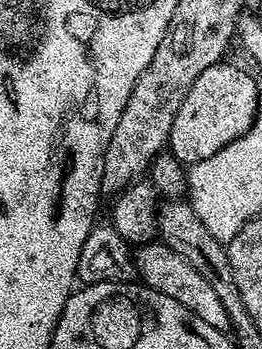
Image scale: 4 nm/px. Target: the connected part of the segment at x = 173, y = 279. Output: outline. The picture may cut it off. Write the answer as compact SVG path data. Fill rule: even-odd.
M156 239L138 246L134 250L133 256L135 271L142 284L149 286L150 289L159 290L161 295L169 295L169 299L177 299L177 303L181 303L181 307L193 311L193 315L197 315L197 319L209 323L209 327L217 327L217 331L222 333L230 330L229 315L225 312L221 299L213 292L213 287L198 273L197 267L185 263L185 259L181 259L181 255L177 255L177 251L173 251L162 241Z

